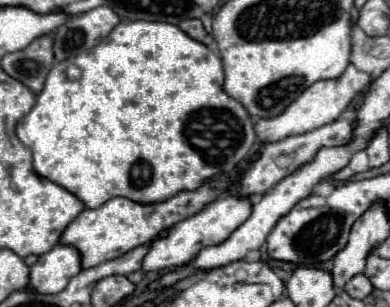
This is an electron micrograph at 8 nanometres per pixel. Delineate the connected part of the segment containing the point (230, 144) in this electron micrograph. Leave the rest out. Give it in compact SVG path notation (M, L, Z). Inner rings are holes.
M120 21L112 29L110 37L106 37L106 41L96 45L96 49L92 53L80 53L80 55L76 55L68 61L56 63L52 67L50 75L46 77L44 89L36 99L36 105L32 107L32 111L26 117L22 117L22 121L16 127L16 133L18 133L18 139L26 147L30 147L34 153L34 171L38 175L58 183L60 187L68 189L70 193L74 193L90 209L100 207L102 203L106 203L112 197L128 197L132 201L158 203L158 201L170 199L172 195L176 195L180 191L198 189L206 179L210 179L218 171L230 173L242 159L246 159L250 155L252 145L258 141L258 137L254 133L252 117L246 113L242 103L238 103L236 99L226 95L226 91L222 89L222 83L224 83L224 71L222 71L220 55L216 51L212 51L210 47L202 45L200 41L194 41L192 37L188 37L178 25L162 23L162 21ZM68 65L76 65L82 71L80 79L72 81L66 77Z

